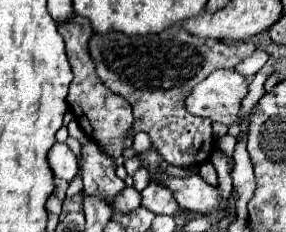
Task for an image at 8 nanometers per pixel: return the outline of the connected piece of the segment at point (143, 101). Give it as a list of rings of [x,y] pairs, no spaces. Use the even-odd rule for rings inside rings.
[[[180,24],[162,30],[160,34],[126,38],[120,32],[92,34],[88,42],[90,56],[96,64],[100,80],[116,94],[124,96],[134,110],[132,136],[136,132],[148,132],[154,150],[174,166],[198,166],[210,158],[214,150],[212,120],[188,114],[184,110],[184,98],[200,84],[210,72],[226,68],[226,64],[240,64],[254,54],[256,46],[246,42],[224,44],[220,40],[204,40],[188,34]],[[208,124],[208,126],[204,126]]]

